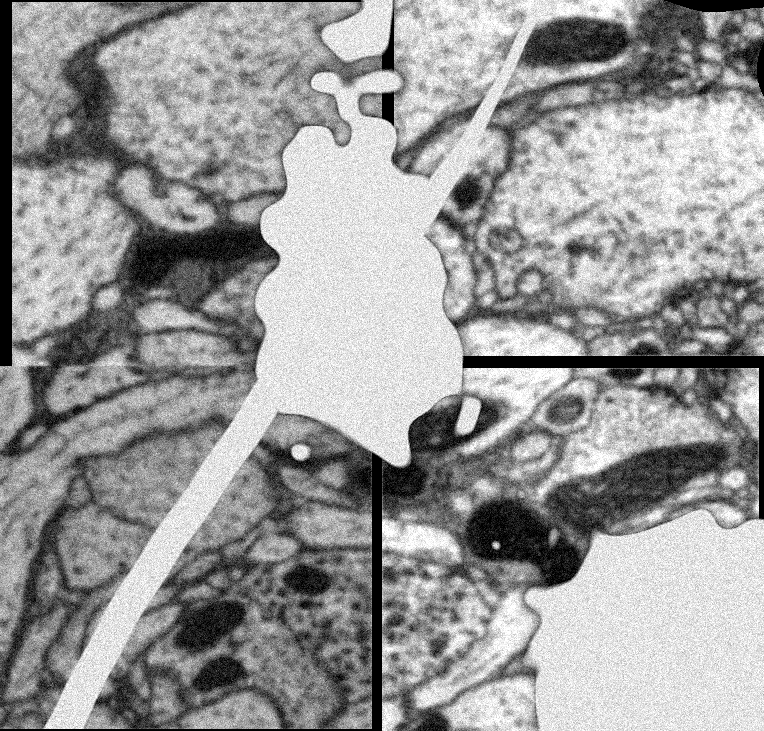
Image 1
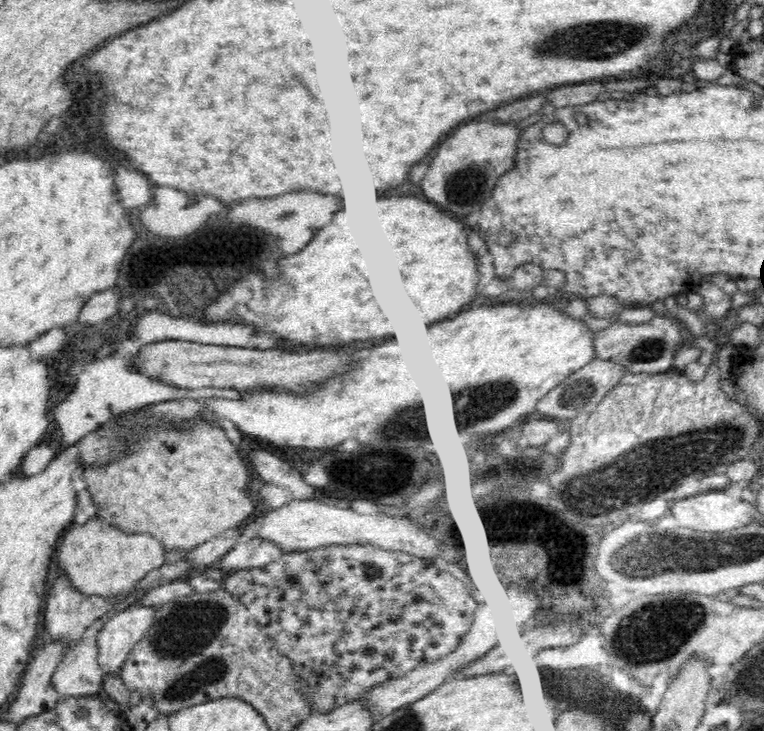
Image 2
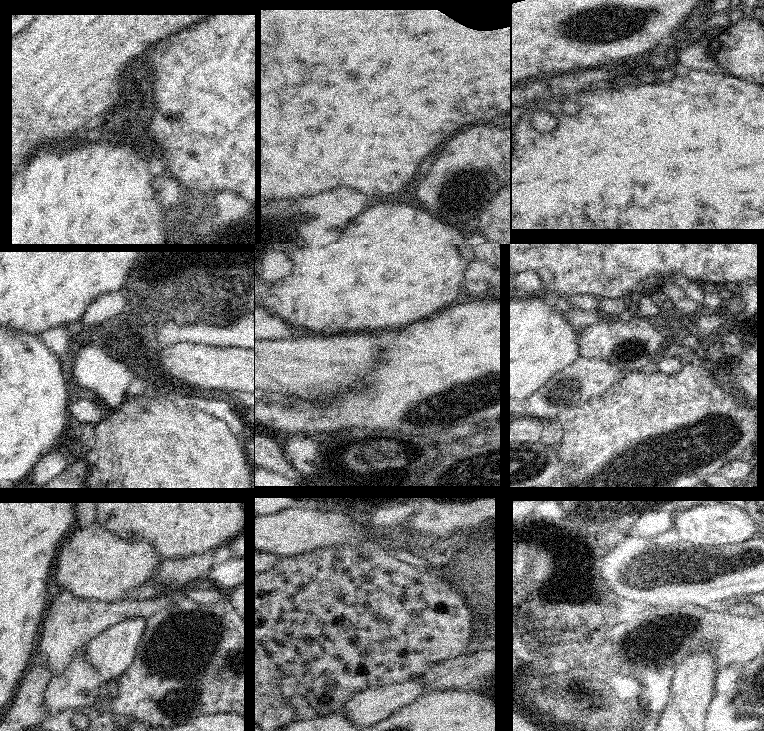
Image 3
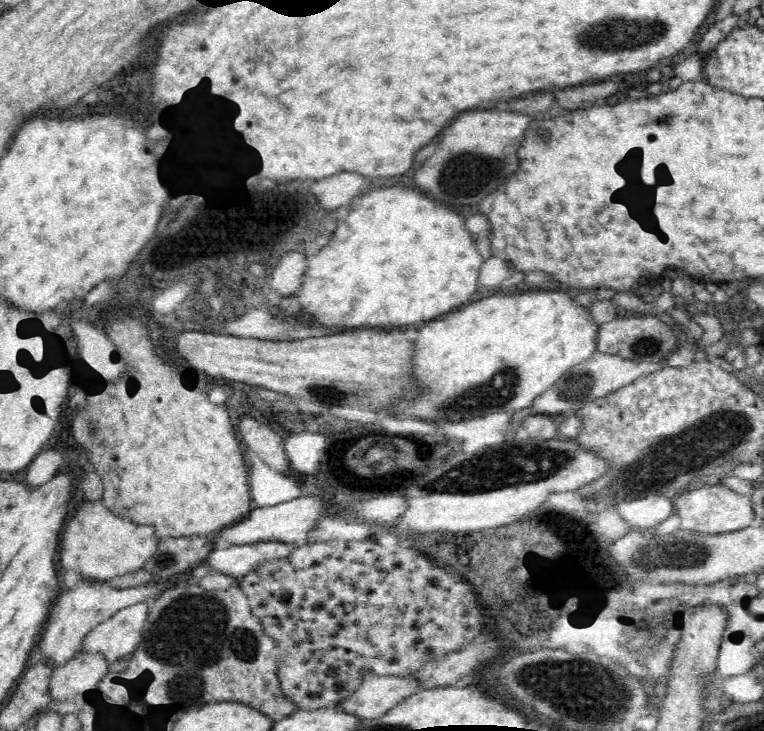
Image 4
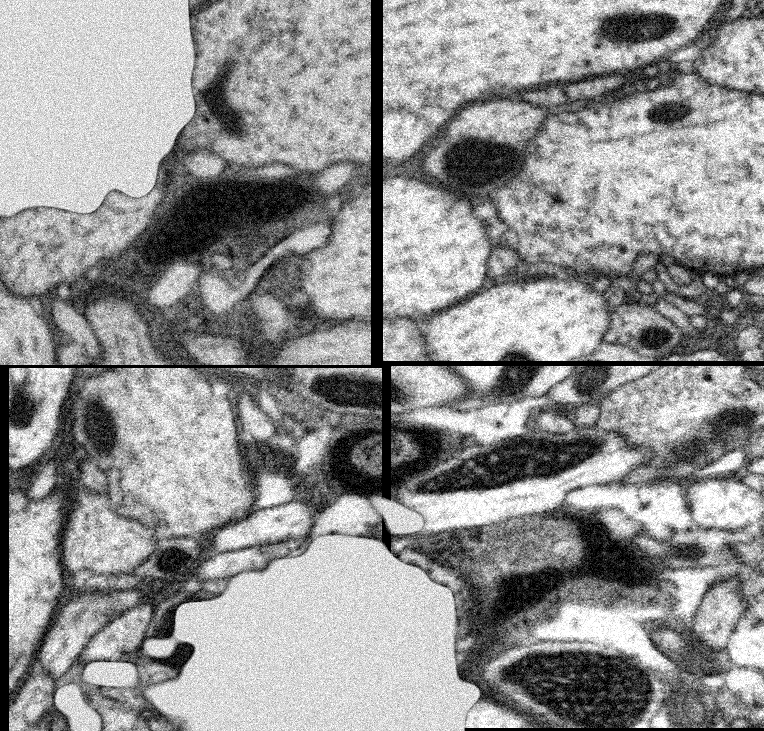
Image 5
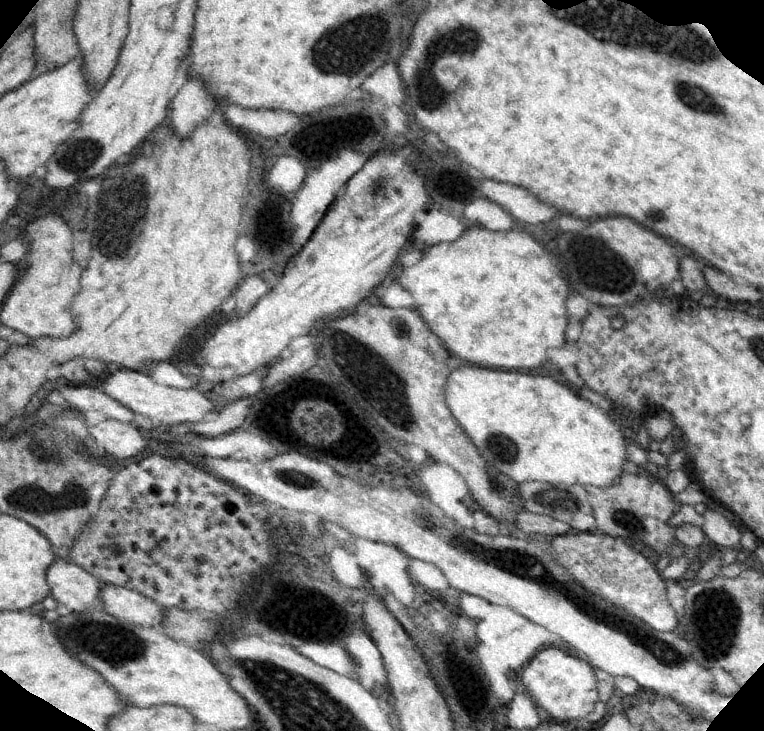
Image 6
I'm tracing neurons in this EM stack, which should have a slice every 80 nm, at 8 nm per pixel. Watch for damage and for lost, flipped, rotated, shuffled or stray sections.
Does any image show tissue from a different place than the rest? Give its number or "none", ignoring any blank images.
none

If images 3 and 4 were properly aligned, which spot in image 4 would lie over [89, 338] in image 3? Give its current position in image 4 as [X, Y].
[91, 330]

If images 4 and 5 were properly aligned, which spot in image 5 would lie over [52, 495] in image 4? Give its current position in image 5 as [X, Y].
[60, 497]

